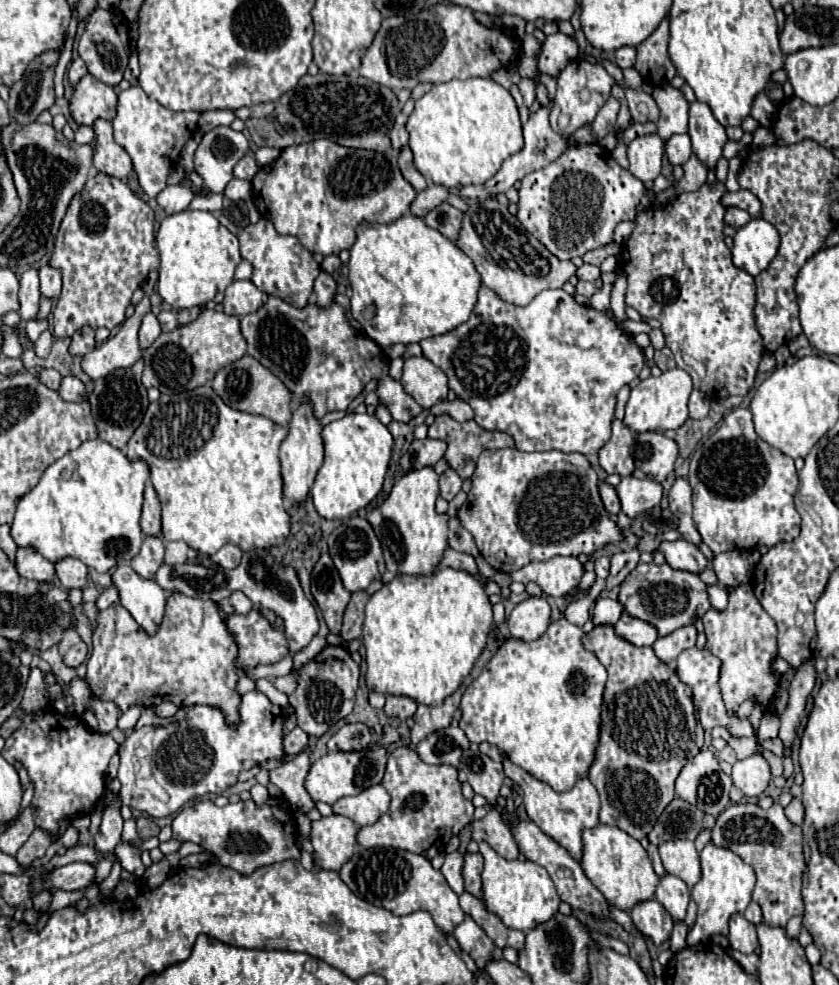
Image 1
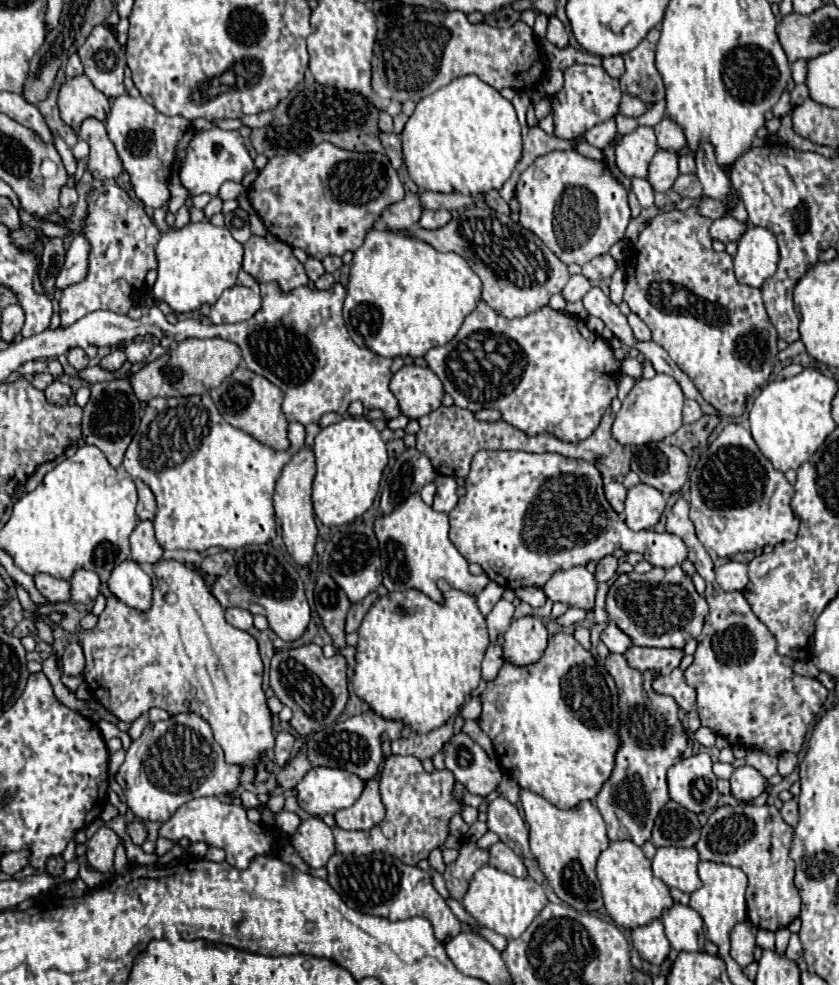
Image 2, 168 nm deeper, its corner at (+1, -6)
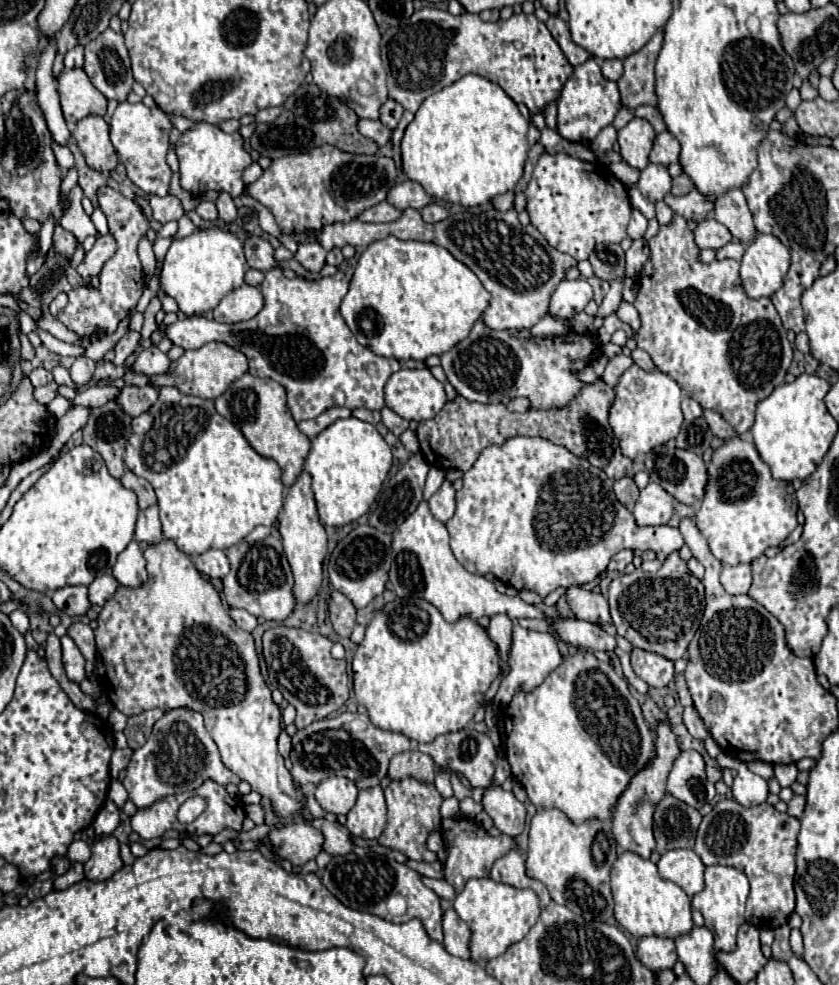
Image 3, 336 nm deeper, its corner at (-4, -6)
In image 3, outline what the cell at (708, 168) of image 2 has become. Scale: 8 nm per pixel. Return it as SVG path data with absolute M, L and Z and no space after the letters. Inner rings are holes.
M729 190L727 194L717 196L713 216L721 224L725 224L731 230L731 234L737 236L743 244L753 242L755 226L741 190Z

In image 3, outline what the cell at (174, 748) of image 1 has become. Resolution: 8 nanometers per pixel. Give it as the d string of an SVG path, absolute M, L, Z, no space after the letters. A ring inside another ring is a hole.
M179 708L165 712L163 718L155 722L153 736L149 736L149 740L135 750L127 766L123 786L129 792L129 800L143 810L161 798L183 792L183 788L195 790L205 780L215 780L221 786L241 782L241 778L221 762L217 744L203 726L203 716L199 712Z

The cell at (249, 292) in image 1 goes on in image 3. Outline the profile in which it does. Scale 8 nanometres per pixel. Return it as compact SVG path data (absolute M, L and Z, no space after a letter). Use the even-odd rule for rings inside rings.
M243 284L241 288L231 290L227 296L223 296L219 306L213 310L213 316L217 322L235 324L251 320L253 316L259 314L261 308L263 308L263 294L259 292L259 288Z

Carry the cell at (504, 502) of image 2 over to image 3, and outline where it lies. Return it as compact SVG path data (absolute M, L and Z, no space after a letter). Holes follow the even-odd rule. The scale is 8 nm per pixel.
M515 436L515 438L507 440L503 446L495 446L495 444L487 446L481 452L479 460L471 466L471 470L467 470L463 474L463 488L457 492L457 510L455 510L455 516L447 522L447 530L451 534L451 550L453 550L455 558L469 572L479 574L479 576L493 574L503 584L513 586L517 590L523 590L523 588L533 590L541 598L545 598L549 592L553 592L559 586L593 582L607 568L611 556L615 556L619 550L625 550L625 548L631 548L631 550L653 550L657 554L657 560L665 562L669 558L669 554L681 550L681 546L685 544L683 536L681 536L681 532L677 528L671 528L671 526L645 526L645 528L639 528L633 522L633 514L615 498L615 494L613 494L613 480L607 478L607 474L603 470L591 466L585 458L579 458L579 456L571 454L567 448L551 444L549 440L543 440L543 438L523 438L523 436Z

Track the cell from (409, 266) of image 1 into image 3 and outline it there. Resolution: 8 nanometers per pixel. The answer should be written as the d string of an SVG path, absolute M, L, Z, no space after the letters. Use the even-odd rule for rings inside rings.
M387 236L383 240L371 242L359 256L349 292L341 304L341 314L357 342L373 350L377 356L395 358L399 362L409 358L425 360L431 354L441 356L461 342L481 318L489 300L491 294L485 290L481 280L443 246Z

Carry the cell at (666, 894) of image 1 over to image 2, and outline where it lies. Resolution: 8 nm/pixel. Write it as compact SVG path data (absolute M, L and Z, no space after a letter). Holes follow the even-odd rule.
M674 904L664 912L664 928L668 942L678 952L702 952L704 950L704 924L698 912L688 906Z

